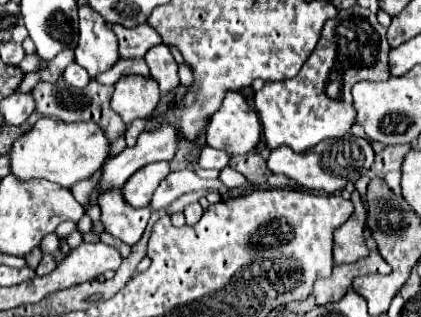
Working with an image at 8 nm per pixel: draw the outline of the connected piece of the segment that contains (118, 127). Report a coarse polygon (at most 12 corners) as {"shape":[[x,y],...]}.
{"shape":[[60,76],[32,88],[36,112],[94,120],[114,142],[126,132],[110,108],[114,86],[74,88]]}

